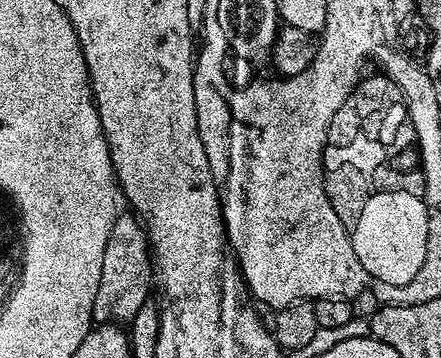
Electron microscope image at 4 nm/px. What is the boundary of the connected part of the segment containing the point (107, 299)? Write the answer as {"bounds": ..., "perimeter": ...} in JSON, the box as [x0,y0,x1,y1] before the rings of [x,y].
{"bounds":[93,212,154,322],"perimeter":[[[118,212],[111,227],[111,235],[107,235],[107,247],[103,247],[103,272],[99,274],[99,291],[95,291],[93,304],[94,322],[132,321],[139,307],[143,307],[143,303],[150,300],[154,285],[153,259],[145,227],[132,212]]]}

